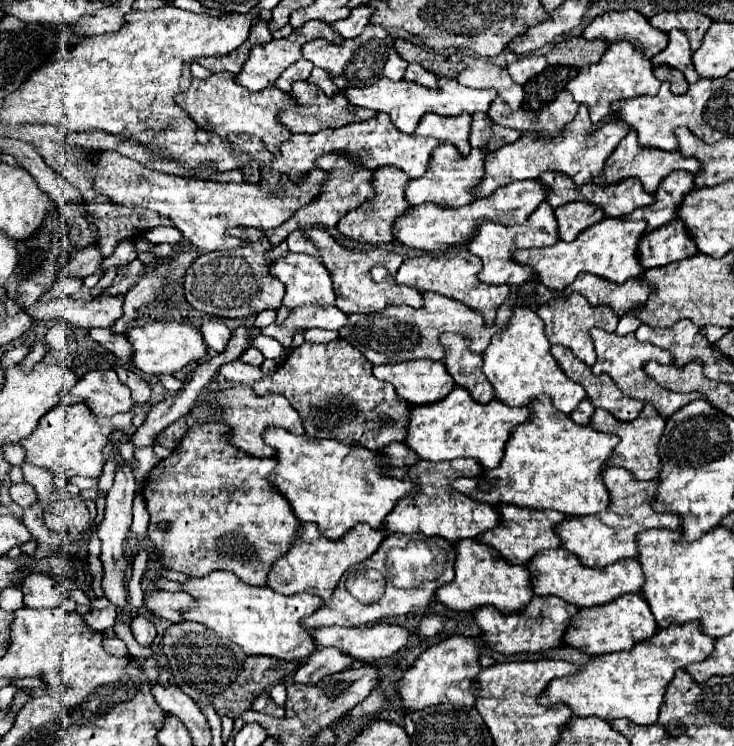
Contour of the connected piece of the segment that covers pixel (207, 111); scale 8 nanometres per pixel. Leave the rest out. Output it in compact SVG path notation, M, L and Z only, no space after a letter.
M231 72L213 74L209 80L193 80L189 92L177 96L177 104L181 104L181 108L195 122L203 124L207 120L209 130L213 130L215 134L221 134L223 138L241 136L241 134L257 136L267 144L267 148L273 154L277 154L279 152L277 148L293 136L293 132L281 122L281 114L291 108L297 108L297 102L293 102L293 98L289 94L281 92L275 86L263 88L259 92L251 92L251 90L239 86Z

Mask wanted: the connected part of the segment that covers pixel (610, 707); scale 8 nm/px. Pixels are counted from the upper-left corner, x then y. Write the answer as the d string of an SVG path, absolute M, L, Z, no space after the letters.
M693 620L665 630L655 632L649 640L635 644L629 652L613 652L595 656L577 674L555 678L547 692L539 696L539 704L557 704L559 700L569 704L575 716L599 716L605 720L629 718L635 724L655 724L659 710L665 702L665 690L673 680L675 670L687 668L689 664L703 662L715 646L717 638L705 634L703 626Z

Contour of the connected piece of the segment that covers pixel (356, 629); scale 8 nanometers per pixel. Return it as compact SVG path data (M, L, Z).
M375 622L375 624L369 624L369 626L353 626L353 628L329 626L329 628L317 628L313 632L313 640L317 642L319 648L333 646L333 648L343 650L345 654L349 654L349 656L353 656L355 660L361 660L361 662L375 662L375 660L393 656L399 650L407 648L409 638L411 638L411 634L409 634L407 628L395 626L395 624L385 624L385 622Z

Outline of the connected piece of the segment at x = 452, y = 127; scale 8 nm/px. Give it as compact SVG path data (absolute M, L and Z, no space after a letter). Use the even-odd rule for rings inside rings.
M425 114L415 128L417 136L431 136L441 142L449 142L457 148L461 148L461 154L467 156L471 152L469 144L469 128L471 128L471 116L437 116L437 114Z

